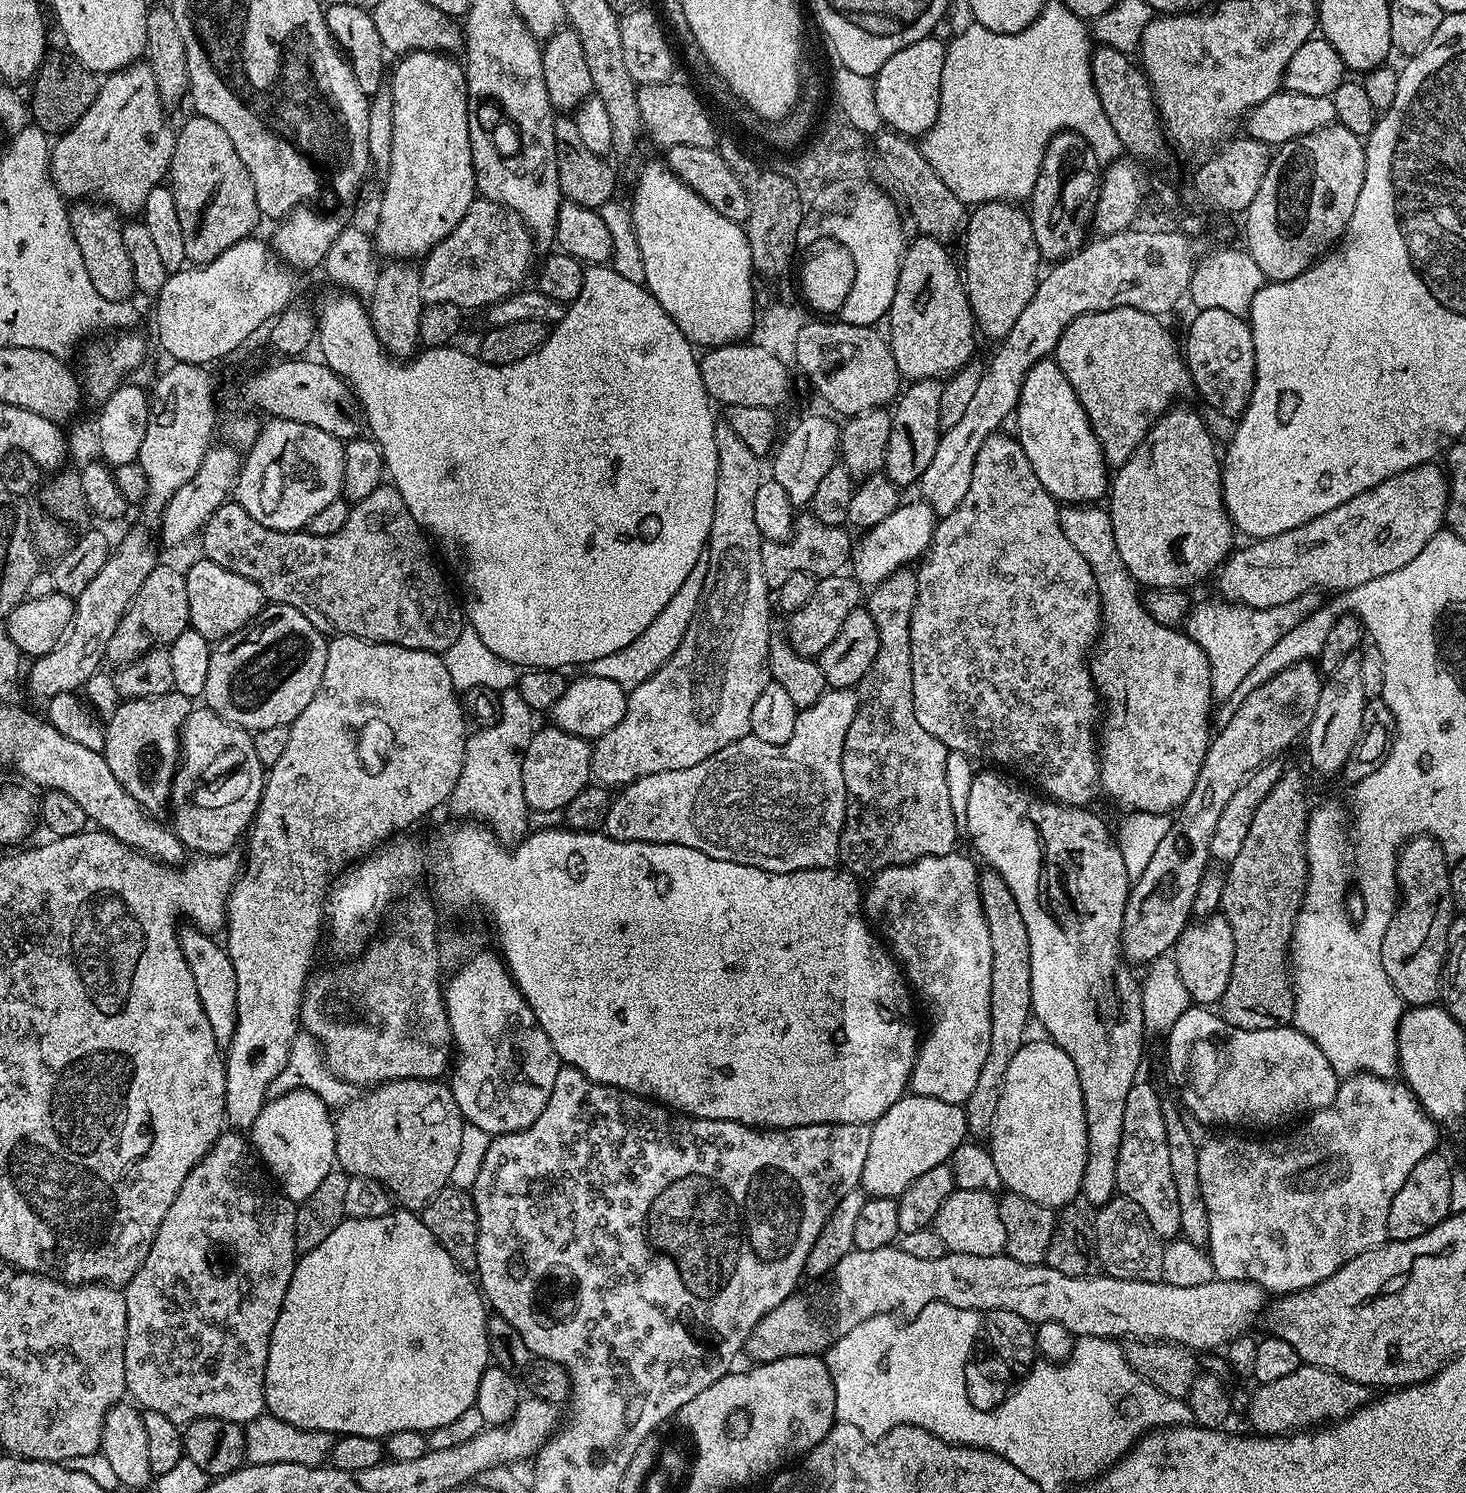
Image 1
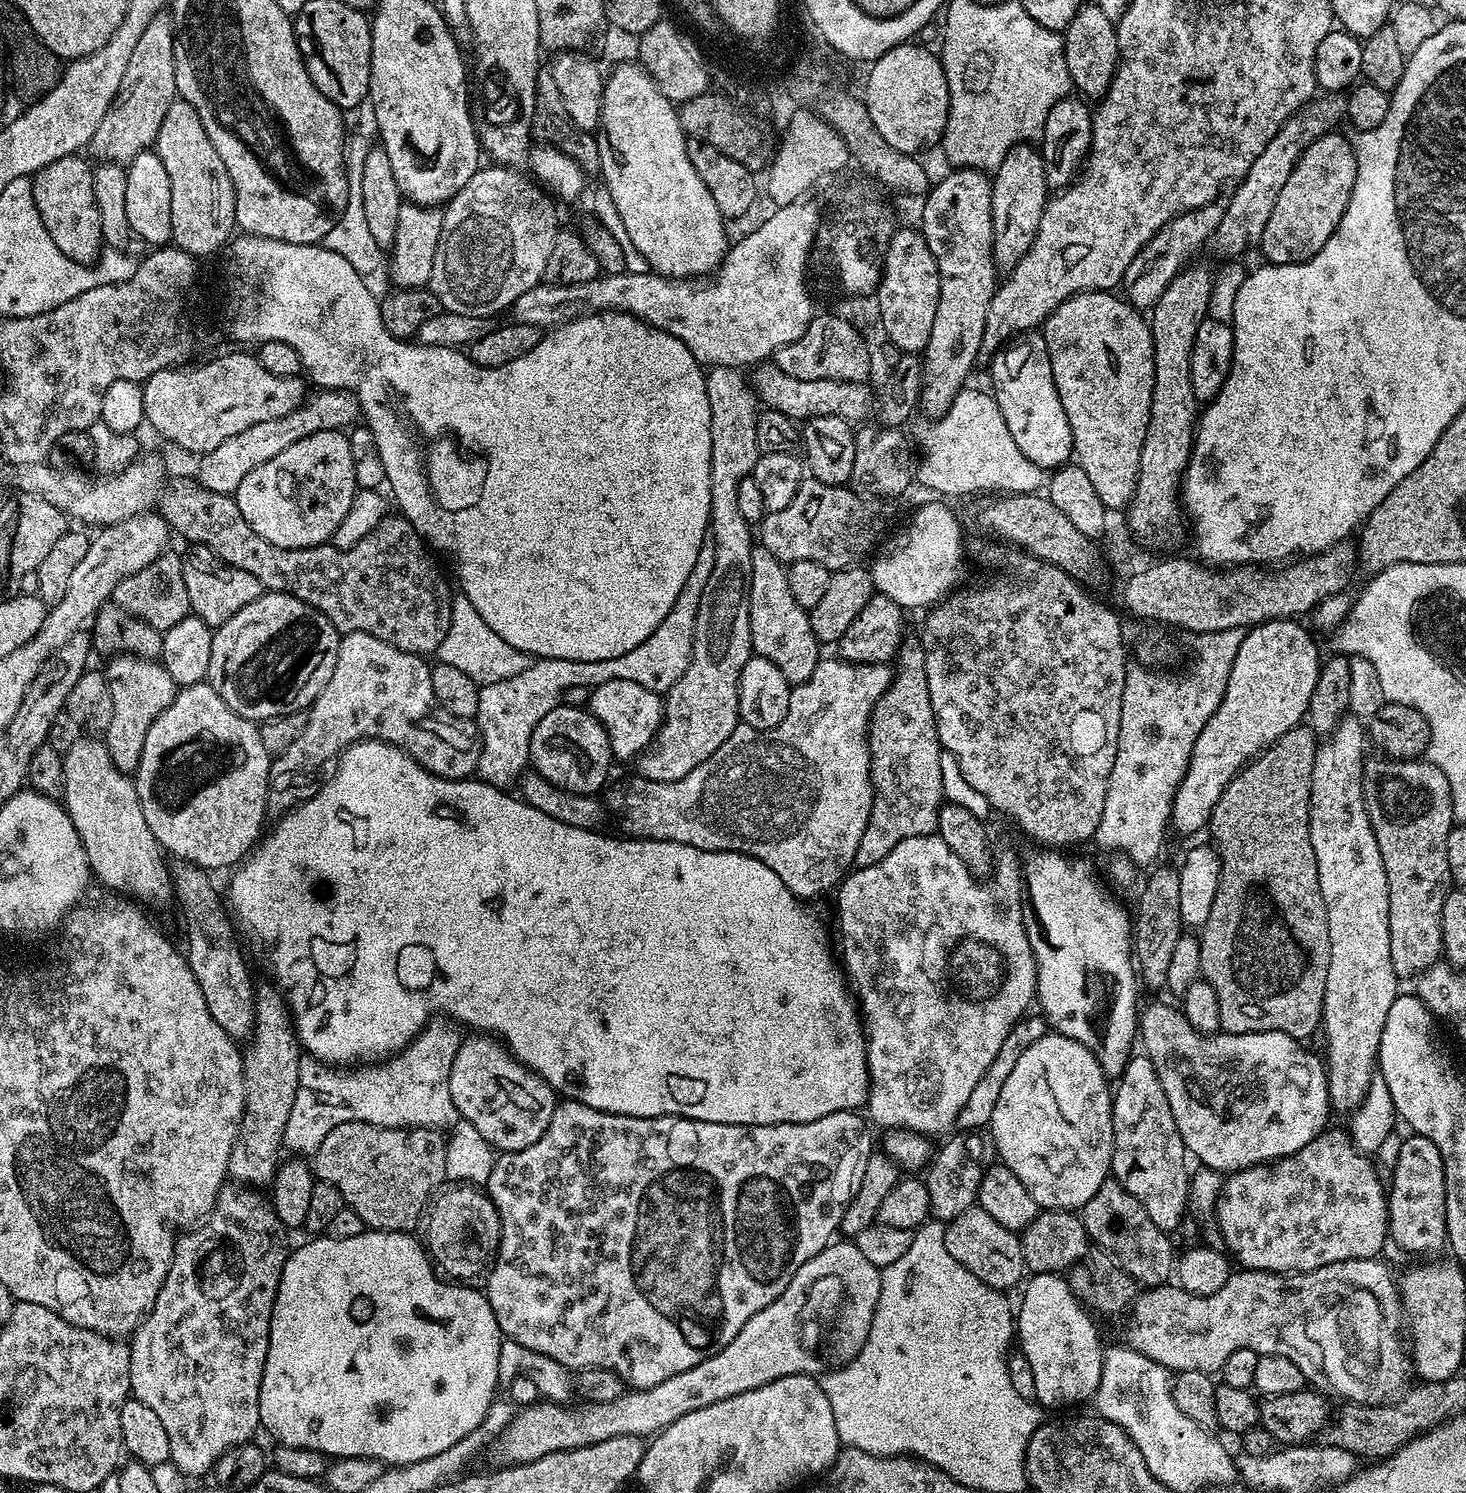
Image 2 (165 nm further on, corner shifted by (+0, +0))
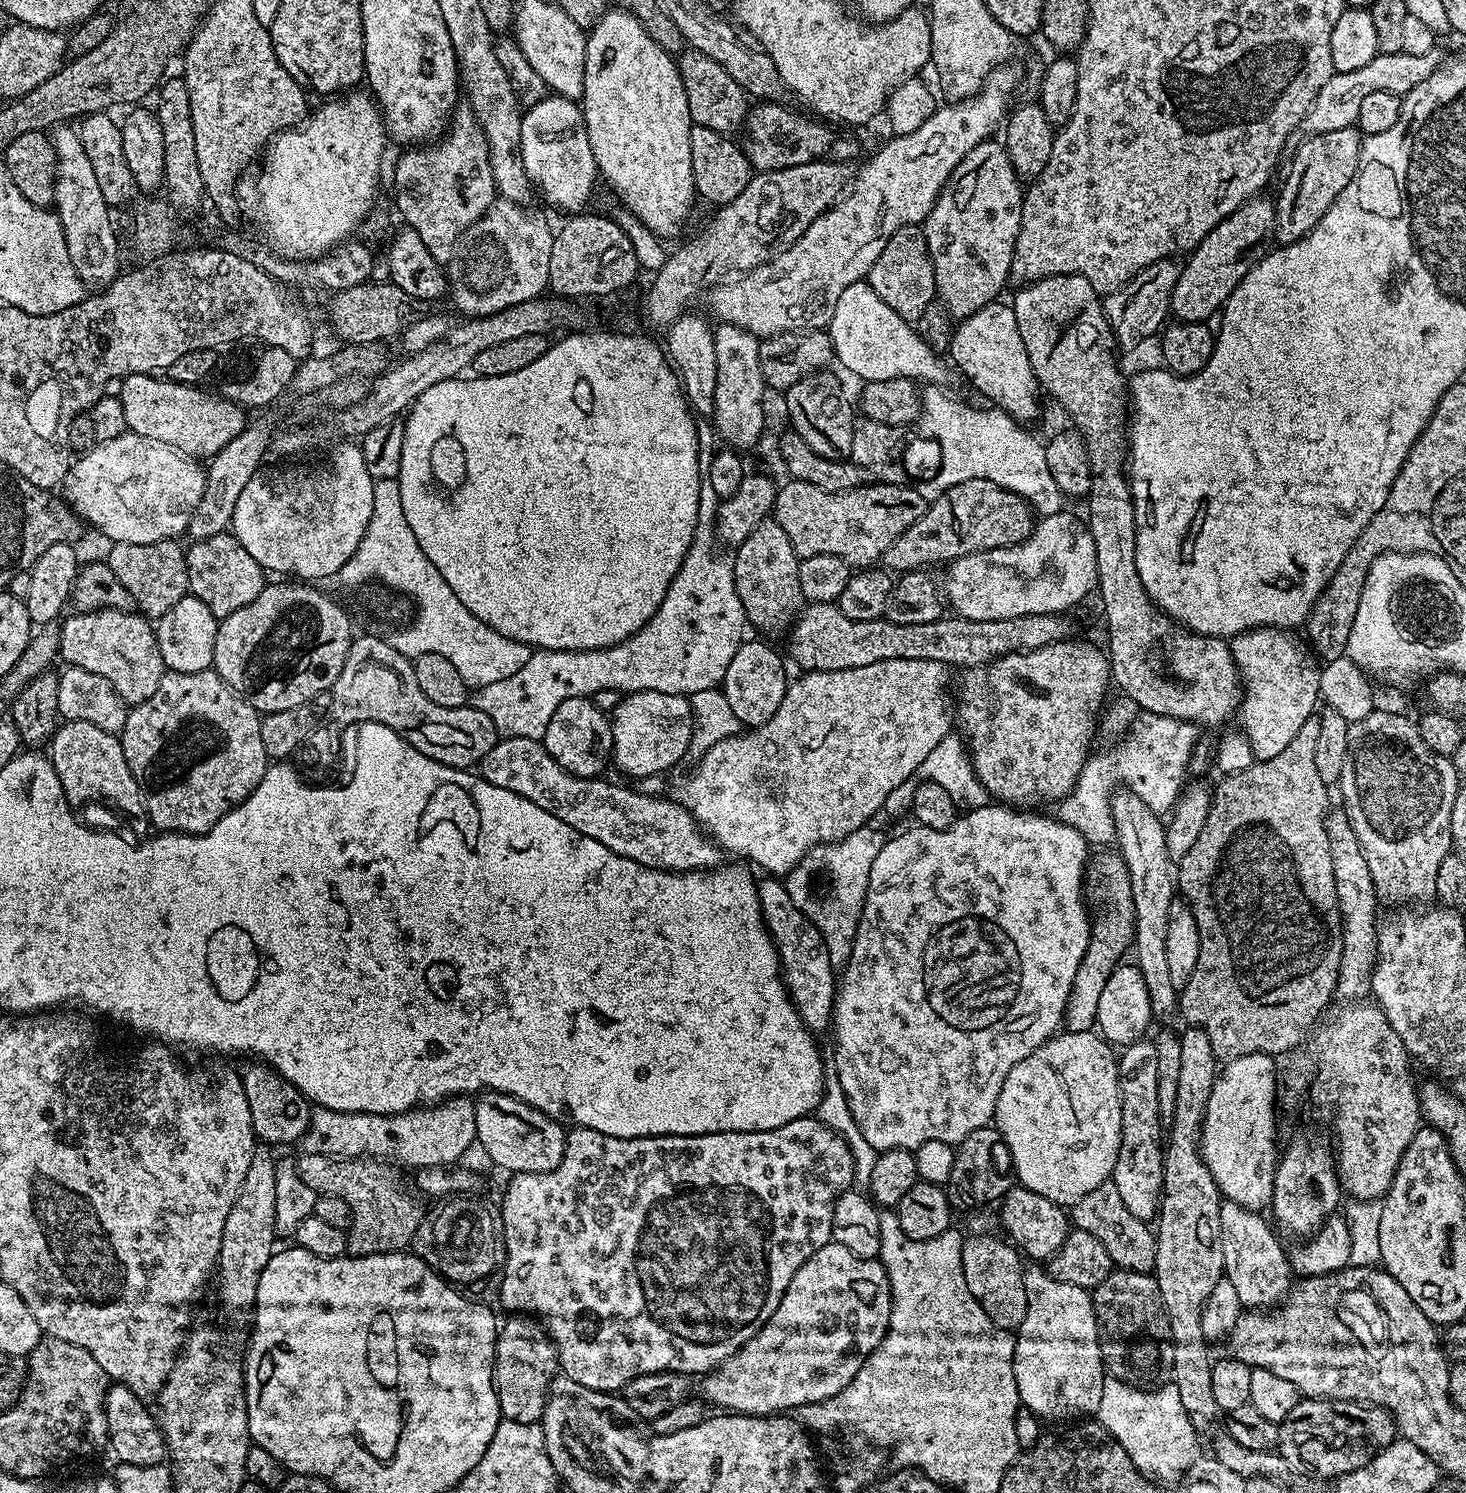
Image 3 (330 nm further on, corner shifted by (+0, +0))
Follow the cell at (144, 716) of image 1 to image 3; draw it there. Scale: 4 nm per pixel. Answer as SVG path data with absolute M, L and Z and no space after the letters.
M99 608L97 612L76 612L66 620L58 630L58 656L61 661L65 660L65 665L90 670L90 674L106 678L129 706L146 702L146 698L158 690L158 682L162 682L166 669L149 617L136 610L123 612L117 608Z

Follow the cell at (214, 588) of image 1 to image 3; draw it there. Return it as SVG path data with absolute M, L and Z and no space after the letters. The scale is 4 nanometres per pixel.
M231 531L219 532L214 534L214 538L198 540L189 545L186 548L189 593L206 602L206 606L210 606L210 614L214 614L217 621L225 620L234 614L234 610L242 610L242 606L250 606L250 602L262 594L266 569L250 558L246 546L242 546Z

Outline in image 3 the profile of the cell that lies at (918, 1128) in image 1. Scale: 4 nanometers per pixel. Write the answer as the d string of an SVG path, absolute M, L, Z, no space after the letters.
M1100 850L1091 857L1086 869L1086 896L1094 911L1091 913L1092 937L1086 946L1086 954L1074 976L1074 986L1064 1011L1063 1027L1070 1032L1090 1032L1096 1028L1098 998L1106 987L1106 978L1121 963L1124 951L1133 947L1136 939L1136 915L1130 890L1130 874L1124 860L1116 850Z

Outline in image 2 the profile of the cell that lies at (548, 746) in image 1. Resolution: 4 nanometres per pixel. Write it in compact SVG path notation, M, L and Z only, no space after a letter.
M566 703L550 710L550 714L534 726L528 758L531 771L546 778L546 782L583 796L599 793L599 788L609 783L608 767L614 764L612 747L602 722L598 722L587 707L575 708Z

